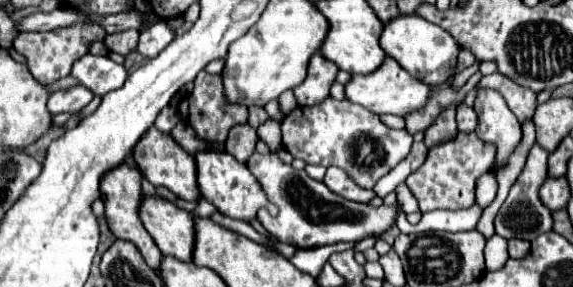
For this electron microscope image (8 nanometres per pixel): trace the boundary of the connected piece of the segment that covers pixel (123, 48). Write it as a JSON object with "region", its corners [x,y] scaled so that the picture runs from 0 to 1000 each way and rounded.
{"region":[[[211,108],[211,115],[197,115],[190,129],[183,129],[183,164],[204,192],[225,192],[236,178],[243,143],[243,115],[239,108]]]}

